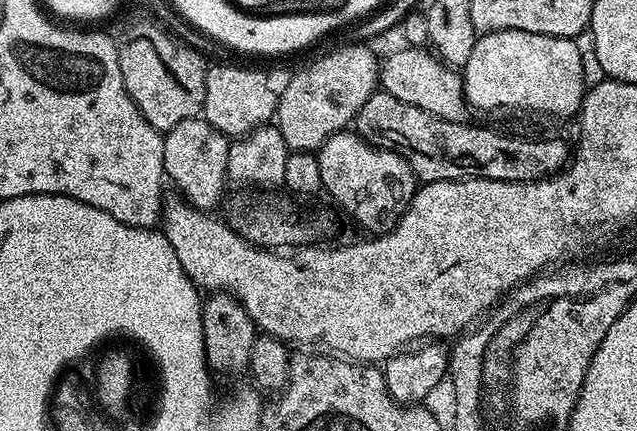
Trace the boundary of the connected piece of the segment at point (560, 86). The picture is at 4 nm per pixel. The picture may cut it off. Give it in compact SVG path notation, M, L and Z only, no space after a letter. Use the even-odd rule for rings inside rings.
M509 29L508 31L488 31L480 34L476 38L473 45L473 53L469 53L469 61L461 68L463 76L463 93L467 96L467 102L472 108L475 107L479 111L540 111L543 115L572 115L572 117L580 114L583 97L585 94L585 86L583 87L583 79L579 75L574 75L575 63L567 56L568 40L555 39L551 35L534 35L533 33L525 33L517 29Z

